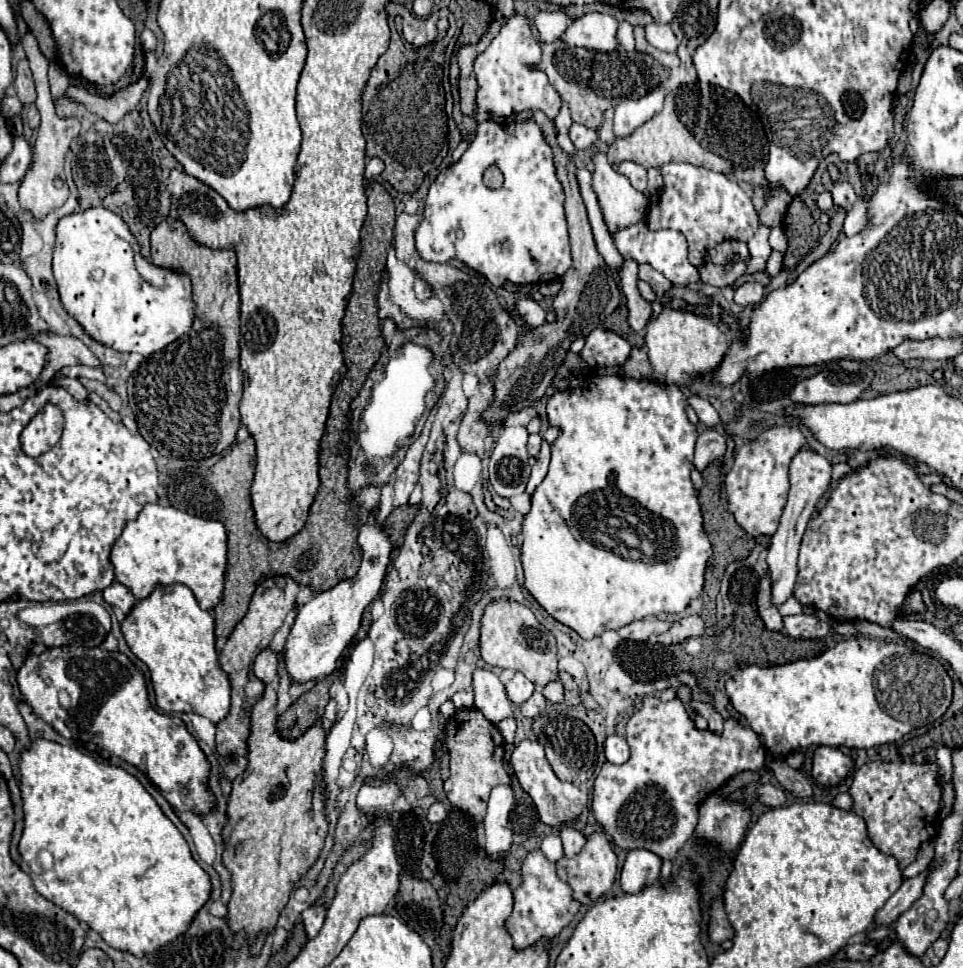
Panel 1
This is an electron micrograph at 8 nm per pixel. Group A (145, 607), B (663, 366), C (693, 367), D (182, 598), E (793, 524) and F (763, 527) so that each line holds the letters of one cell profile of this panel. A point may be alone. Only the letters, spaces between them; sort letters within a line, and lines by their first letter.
A D
B C
E
F

